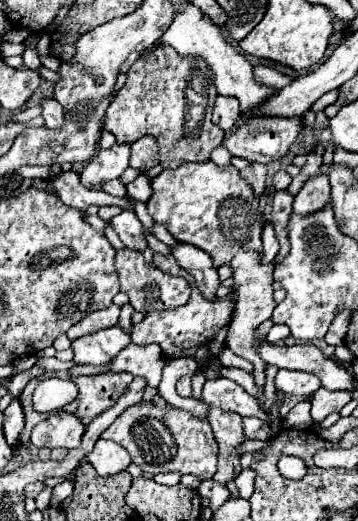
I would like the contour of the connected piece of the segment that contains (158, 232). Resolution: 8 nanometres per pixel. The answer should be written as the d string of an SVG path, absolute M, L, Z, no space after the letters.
M155 224L155 226L153 226L153 236L155 236L157 240L161 240L163 244L167 244L169 248L175 248L175 246L177 246L177 240L173 240L173 236L165 230L165 226Z

